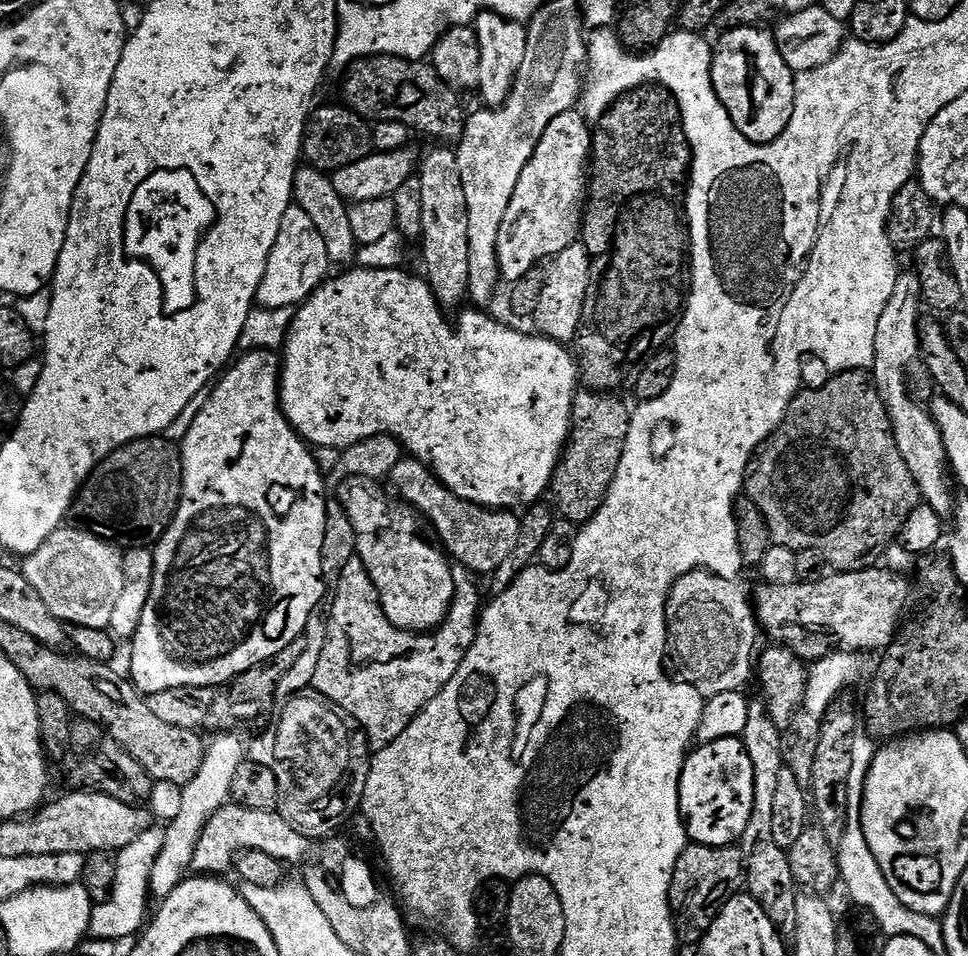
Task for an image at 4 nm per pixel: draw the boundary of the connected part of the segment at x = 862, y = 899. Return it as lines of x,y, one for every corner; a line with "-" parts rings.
852,818
847,821
846,831
838,841
838,863
839,879
848,887
849,898
857,904
855,906
857,909
867,912
876,919
876,926
884,936
889,932
898,932
901,936
905,936
908,932
928,932
928,928
924,928
924,920
920,920
922,914
902,906
894,890
890,890
878,862
866,846
859,819

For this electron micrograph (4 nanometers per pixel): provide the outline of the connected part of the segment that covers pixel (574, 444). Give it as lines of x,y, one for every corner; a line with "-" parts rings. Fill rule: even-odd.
577,391
572,403
572,428
568,432
568,442
564,445
564,454
556,465
550,485
550,496
556,499
556,508
560,511
557,513
571,524
583,526
602,506
624,453
629,419
629,409
624,409
623,402
615,395

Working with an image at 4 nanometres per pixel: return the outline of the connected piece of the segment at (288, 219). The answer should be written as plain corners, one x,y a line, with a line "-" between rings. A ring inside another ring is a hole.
290,207
286,214
282,214
282,226
278,226
278,238
274,238
270,258
266,262
266,274
256,291
256,304
295,309
329,279
328,268
330,261
326,242
322,242
322,234
318,234
314,221
306,215
306,210

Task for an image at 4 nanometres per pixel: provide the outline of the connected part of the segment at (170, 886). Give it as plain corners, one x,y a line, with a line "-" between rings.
235,731
225,732
228,732
225,736
216,736
212,741
210,739
207,741
204,757
194,778
188,784
183,785
181,792
184,793
180,796
180,809
177,810
172,825
167,825
164,845
150,874
148,886
153,897
163,898
170,895
181,880
185,879
186,873
191,869
196,843
206,822
218,809
229,803
230,782
234,782
234,770
238,770
238,766
245,763
246,748
244,752
243,742
232,733

